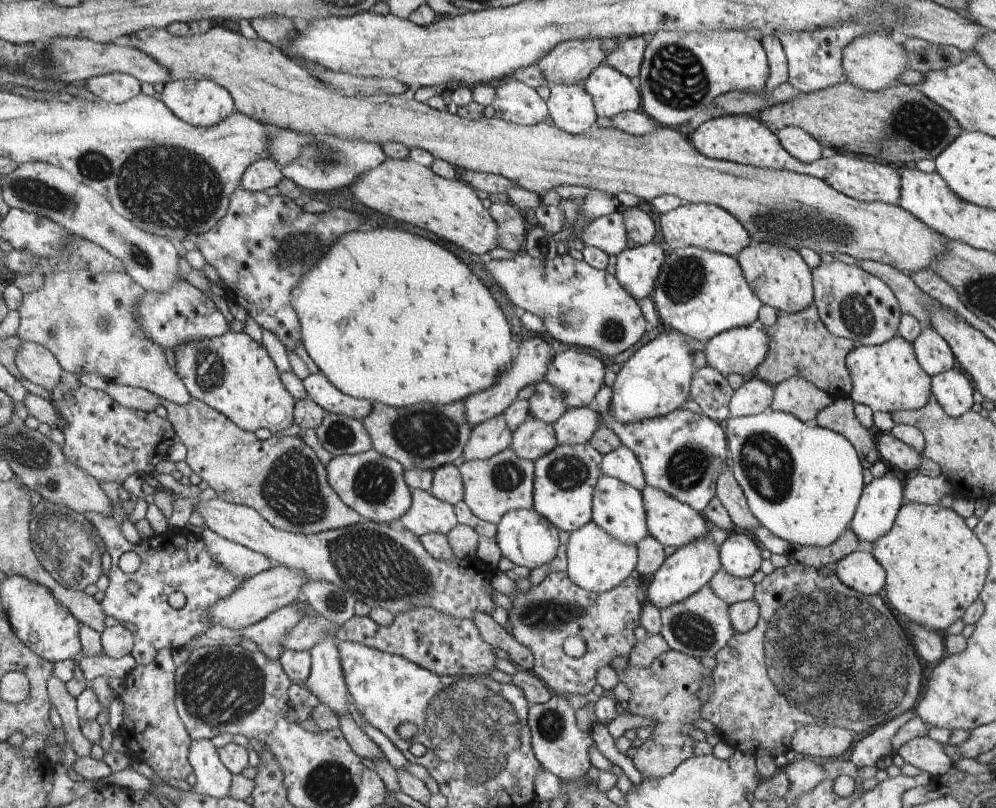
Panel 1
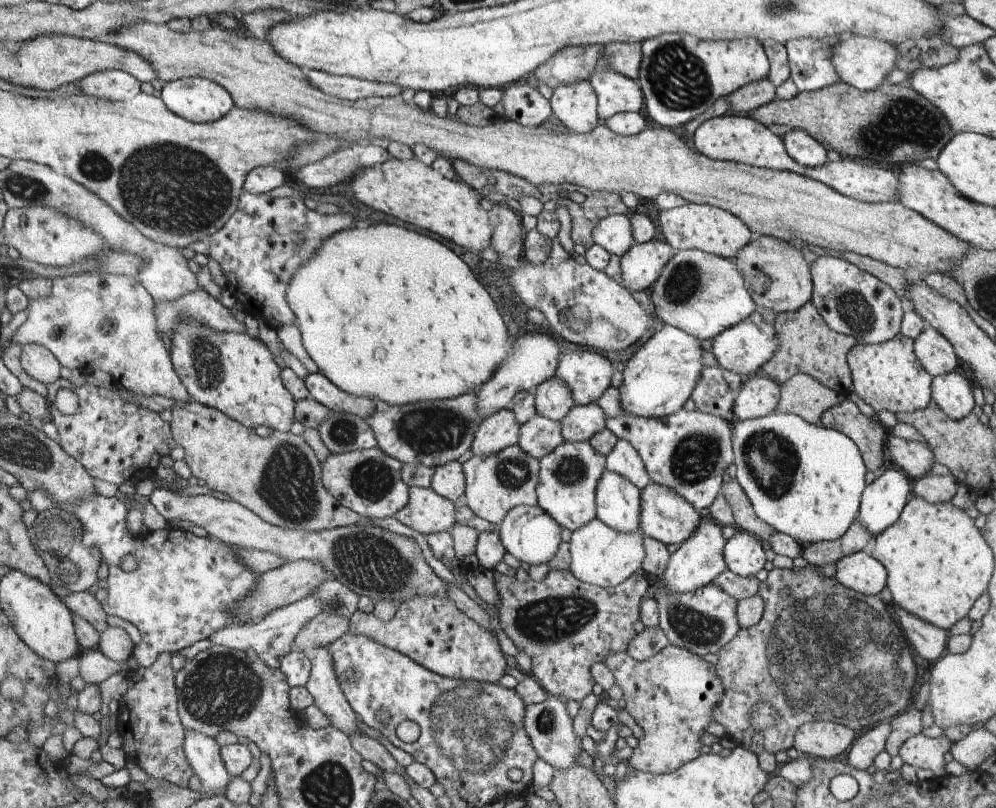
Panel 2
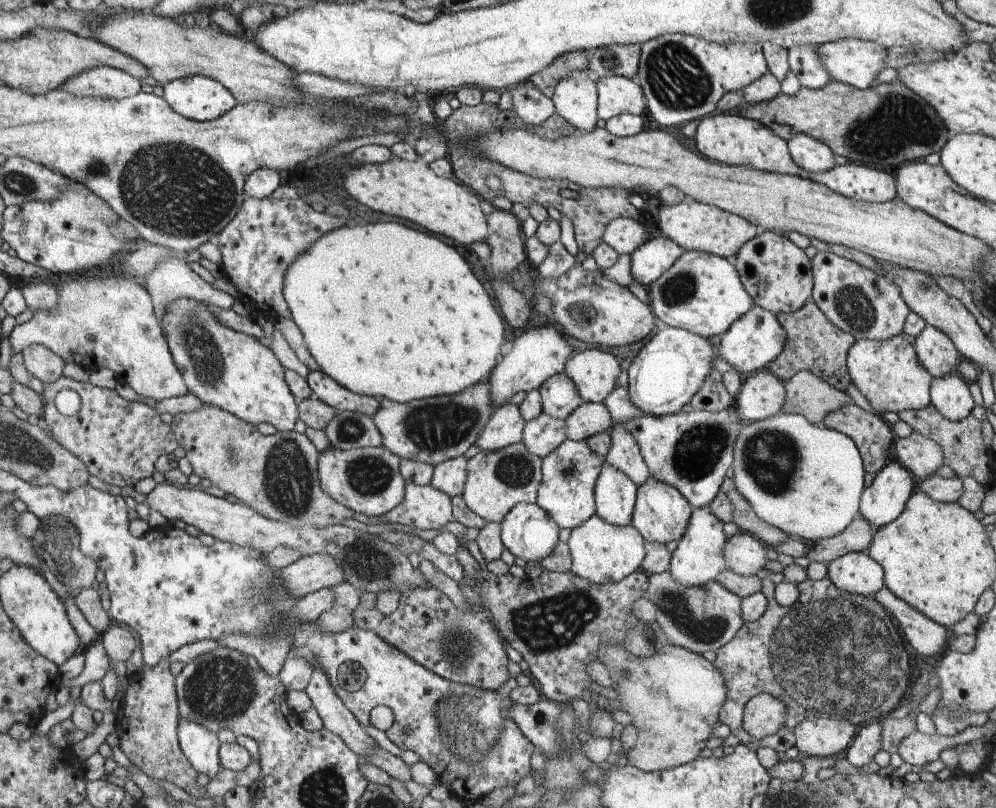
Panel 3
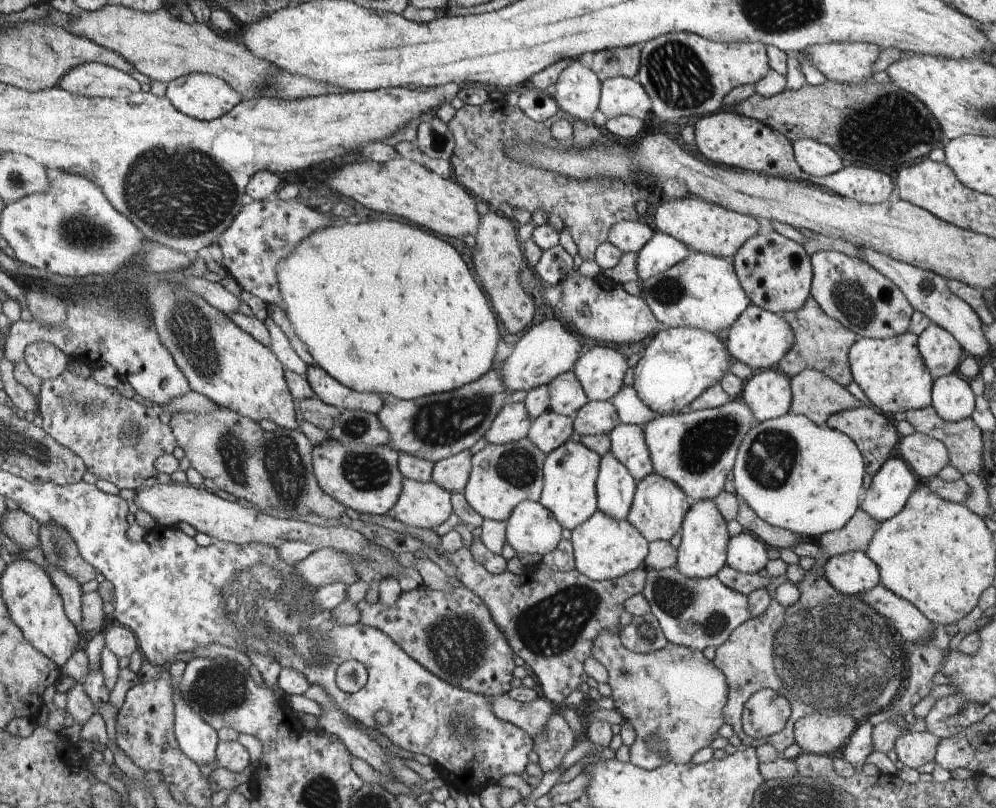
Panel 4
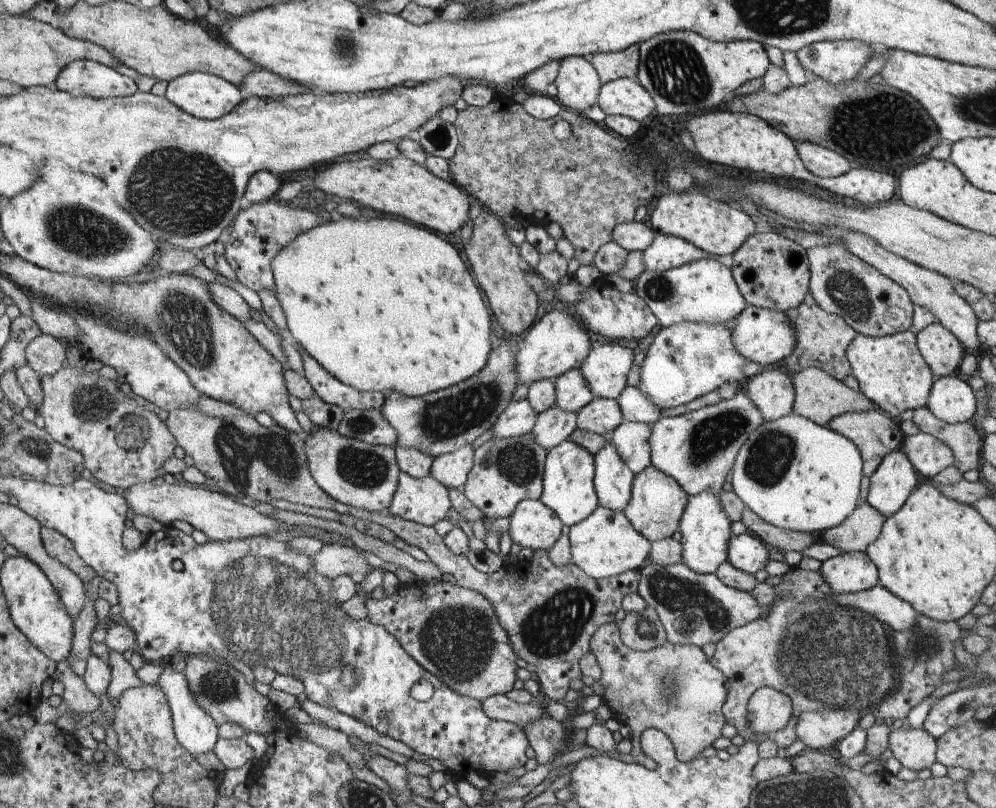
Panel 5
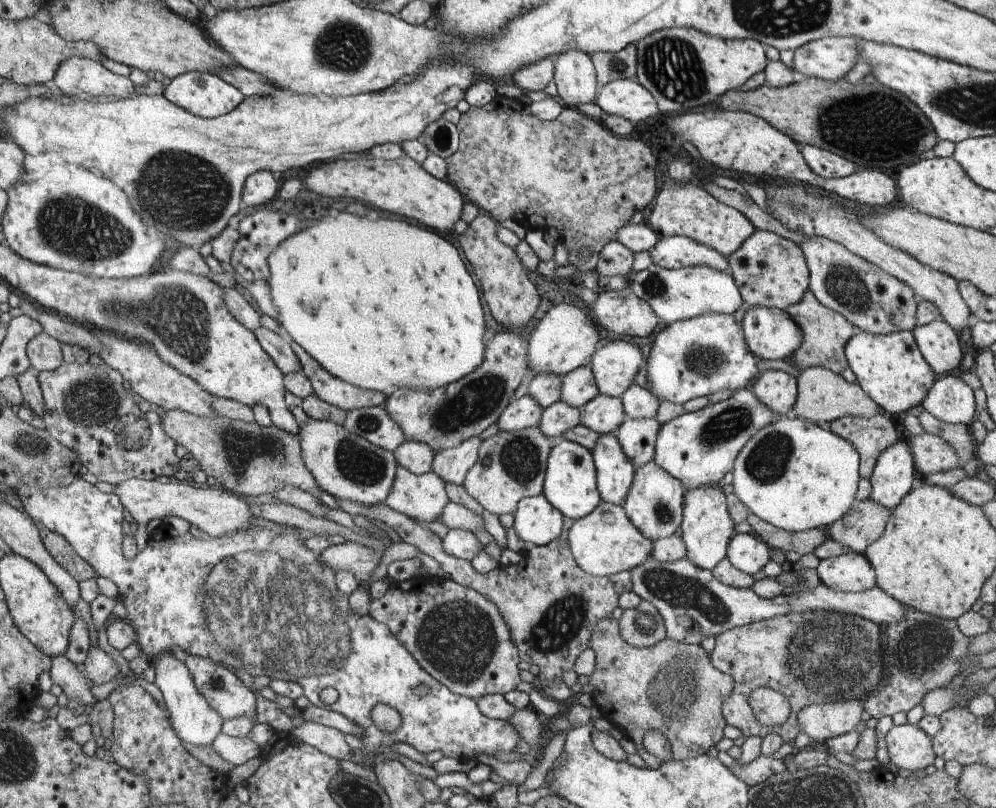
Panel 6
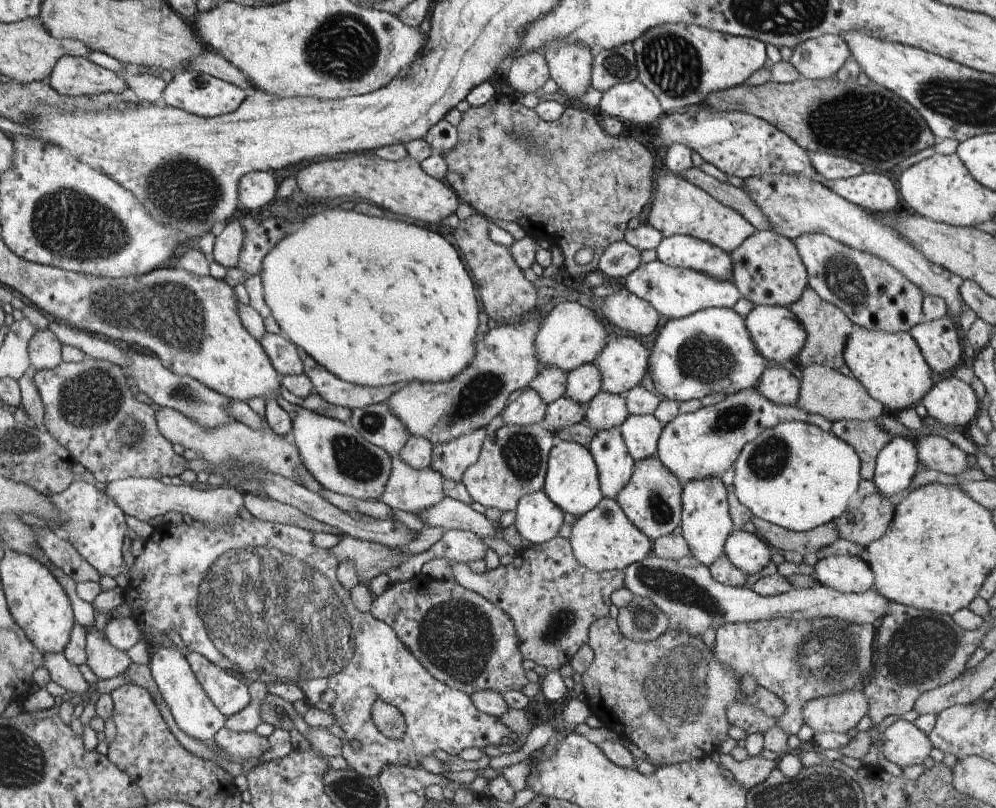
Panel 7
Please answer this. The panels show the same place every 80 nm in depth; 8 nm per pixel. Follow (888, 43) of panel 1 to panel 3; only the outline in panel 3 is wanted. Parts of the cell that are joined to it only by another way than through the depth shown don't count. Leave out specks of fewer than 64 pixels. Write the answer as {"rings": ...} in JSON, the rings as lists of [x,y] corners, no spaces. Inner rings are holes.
{"rings":[[[848,38],[817,45],[815,50],[832,80],[859,89],[878,82],[876,76],[885,67],[886,48],[874,41]]]}

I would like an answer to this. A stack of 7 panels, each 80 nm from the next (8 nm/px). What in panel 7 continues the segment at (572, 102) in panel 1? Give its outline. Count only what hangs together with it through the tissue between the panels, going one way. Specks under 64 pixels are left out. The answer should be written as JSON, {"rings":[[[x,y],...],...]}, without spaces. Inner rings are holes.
{"rings":[[[550,42],[539,53],[546,58],[552,80],[572,100],[583,96],[592,87],[595,50],[584,44]]]}

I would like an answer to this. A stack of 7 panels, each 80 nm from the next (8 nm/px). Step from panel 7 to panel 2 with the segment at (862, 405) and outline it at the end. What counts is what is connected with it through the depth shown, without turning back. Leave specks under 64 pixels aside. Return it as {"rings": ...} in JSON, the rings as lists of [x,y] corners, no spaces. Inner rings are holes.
{"rings":[[[797,371],[781,384],[780,400],[776,410],[794,413],[806,422],[818,425],[823,412],[843,402],[846,397],[822,384],[812,375]]]}

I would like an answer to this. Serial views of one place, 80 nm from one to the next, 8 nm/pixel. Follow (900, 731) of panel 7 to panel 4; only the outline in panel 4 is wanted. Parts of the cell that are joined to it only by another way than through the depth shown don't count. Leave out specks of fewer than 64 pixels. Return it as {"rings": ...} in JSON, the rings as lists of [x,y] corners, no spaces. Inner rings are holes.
{"rings":[[[911,731],[908,734],[899,734],[893,749],[897,758],[905,766],[918,769],[935,759],[935,754],[941,738],[930,731]]]}

